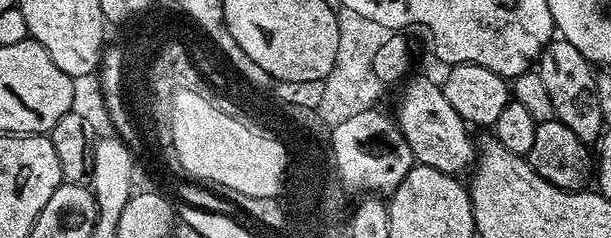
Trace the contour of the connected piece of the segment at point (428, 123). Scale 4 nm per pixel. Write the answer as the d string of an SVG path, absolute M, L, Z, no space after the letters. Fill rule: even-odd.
M412 78L401 87L396 121L404 140L408 140L412 148L415 163L431 166L445 174L461 175L461 170L465 166L467 169L476 157L476 142L470 139L468 123L458 115L456 108L452 108L452 104L448 104L448 100L444 100L444 92L437 81Z

